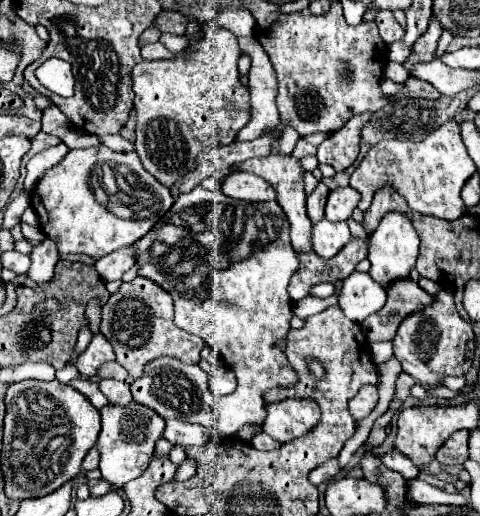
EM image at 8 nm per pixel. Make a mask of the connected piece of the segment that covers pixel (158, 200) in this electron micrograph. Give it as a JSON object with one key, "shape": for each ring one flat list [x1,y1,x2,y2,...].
{"shape":[[106,146,70,150,66,158,50,168,30,192,30,206,40,218,40,228,48,238,56,240,60,254,88,254,94,260,100,260,116,248,138,242,140,236,146,236,146,232,150,232,152,226,172,208,172,204,174,198,170,190,144,170,136,152,124,154]]}

